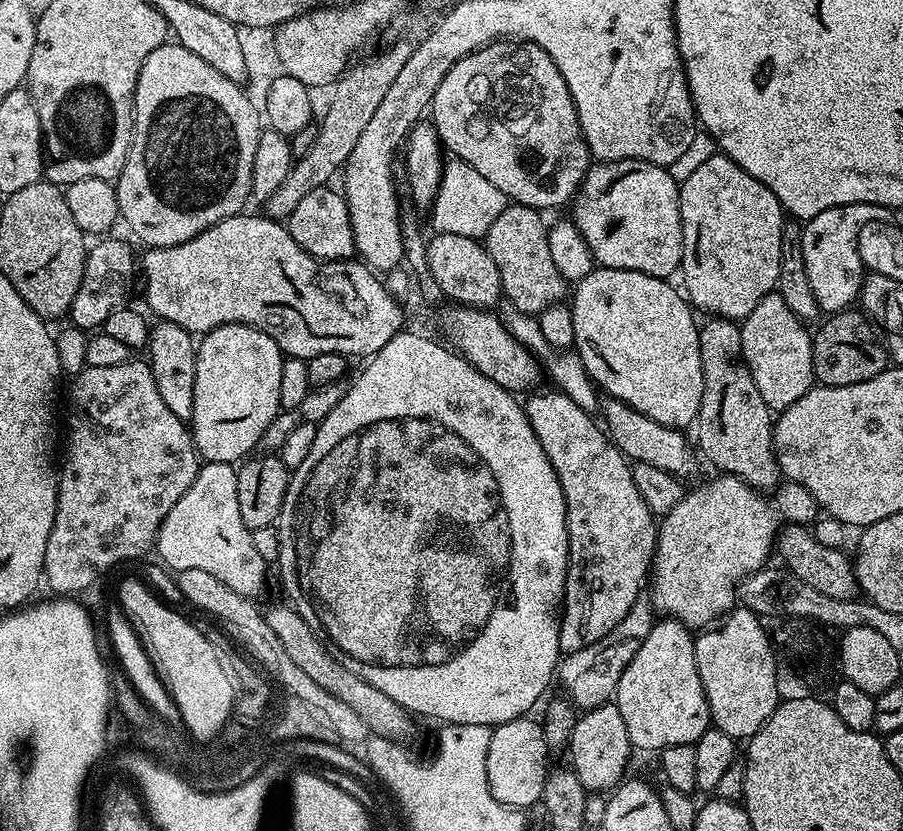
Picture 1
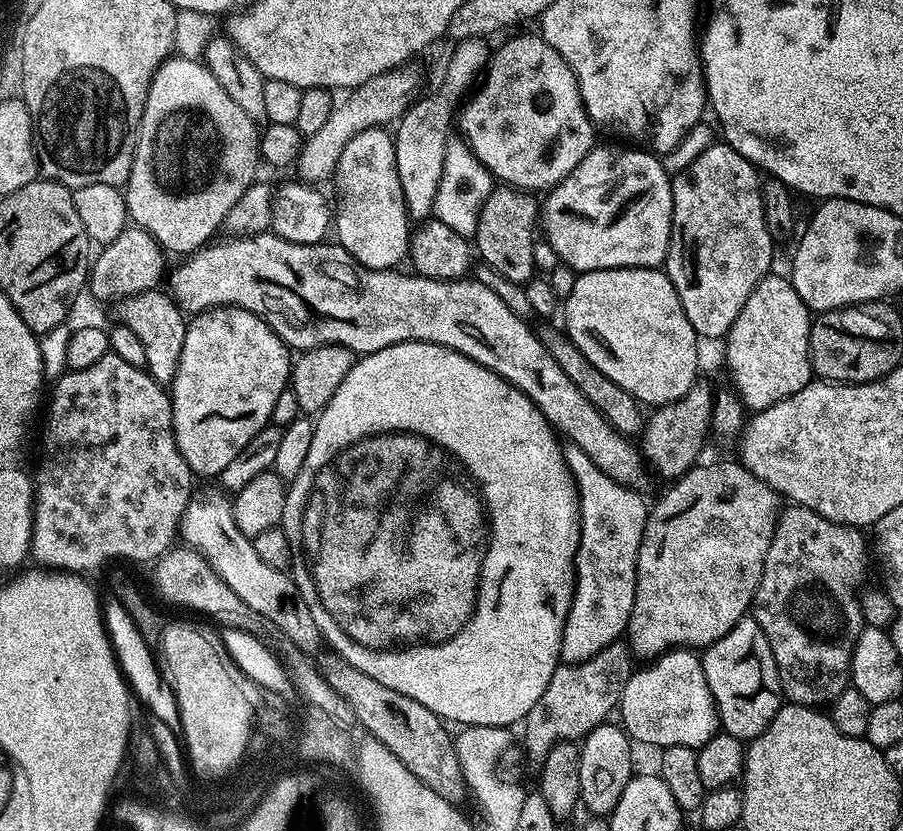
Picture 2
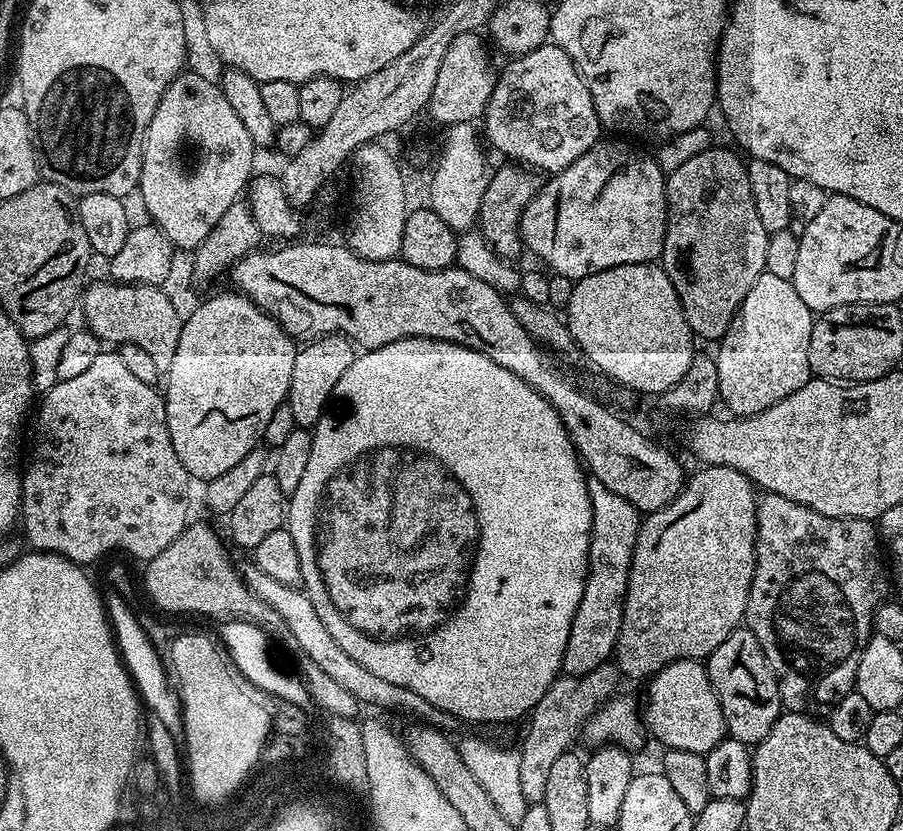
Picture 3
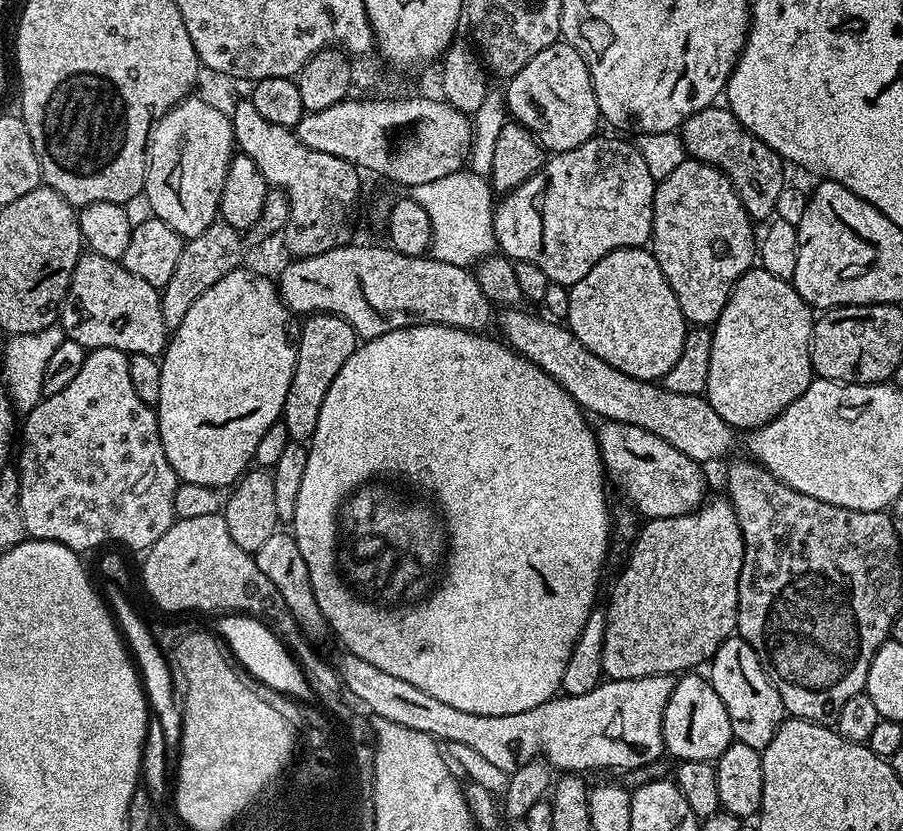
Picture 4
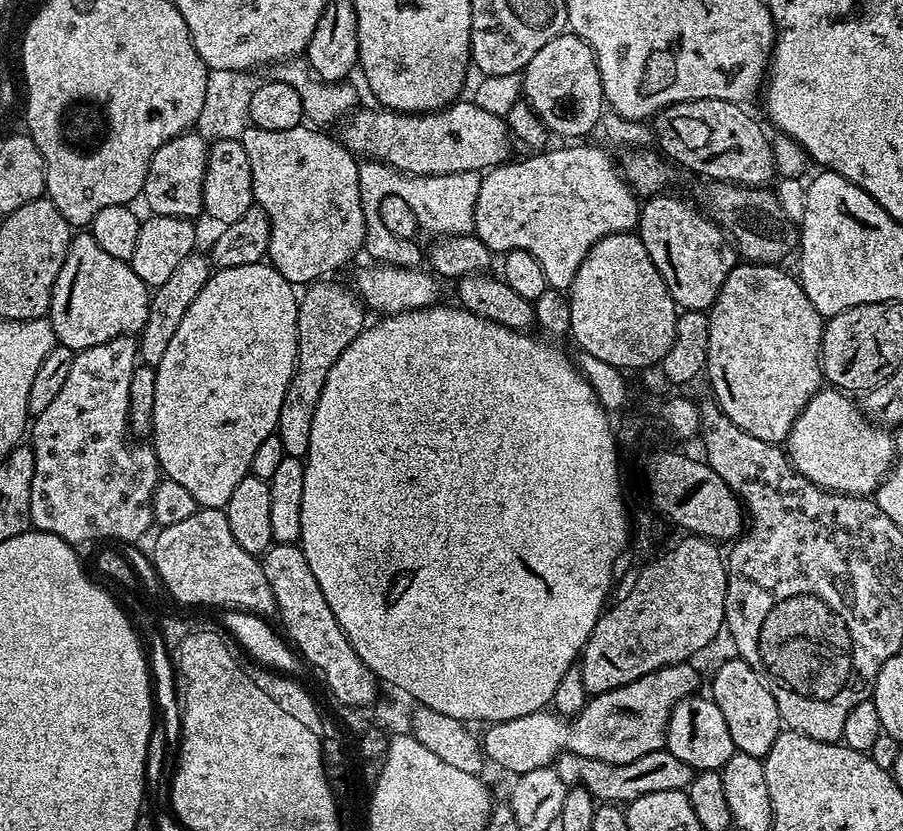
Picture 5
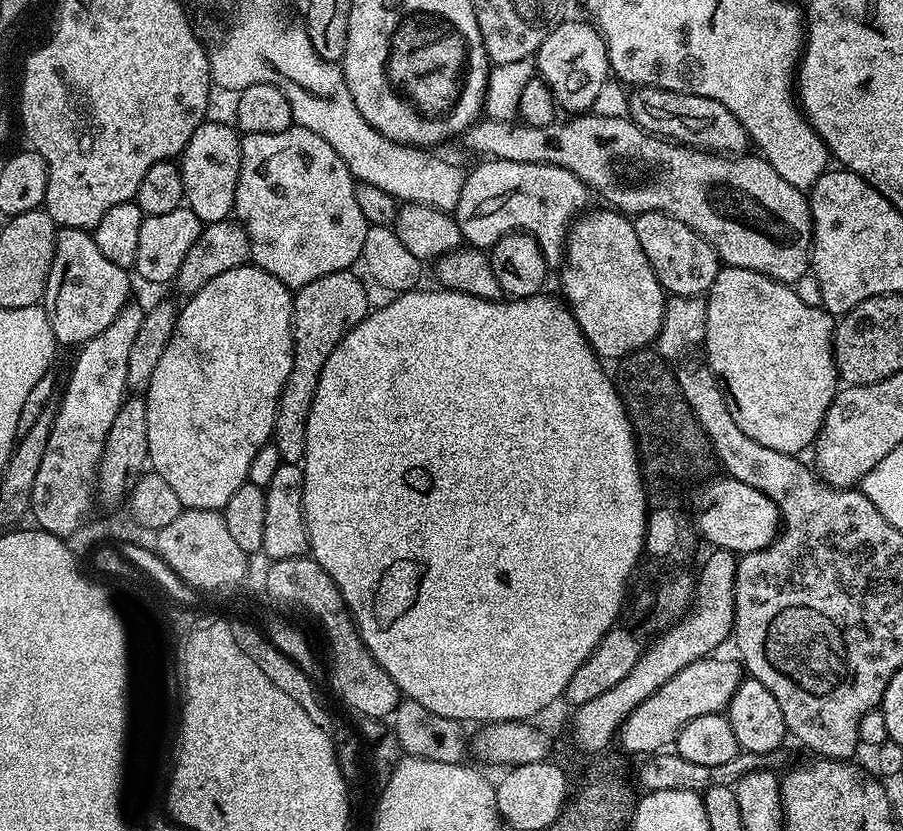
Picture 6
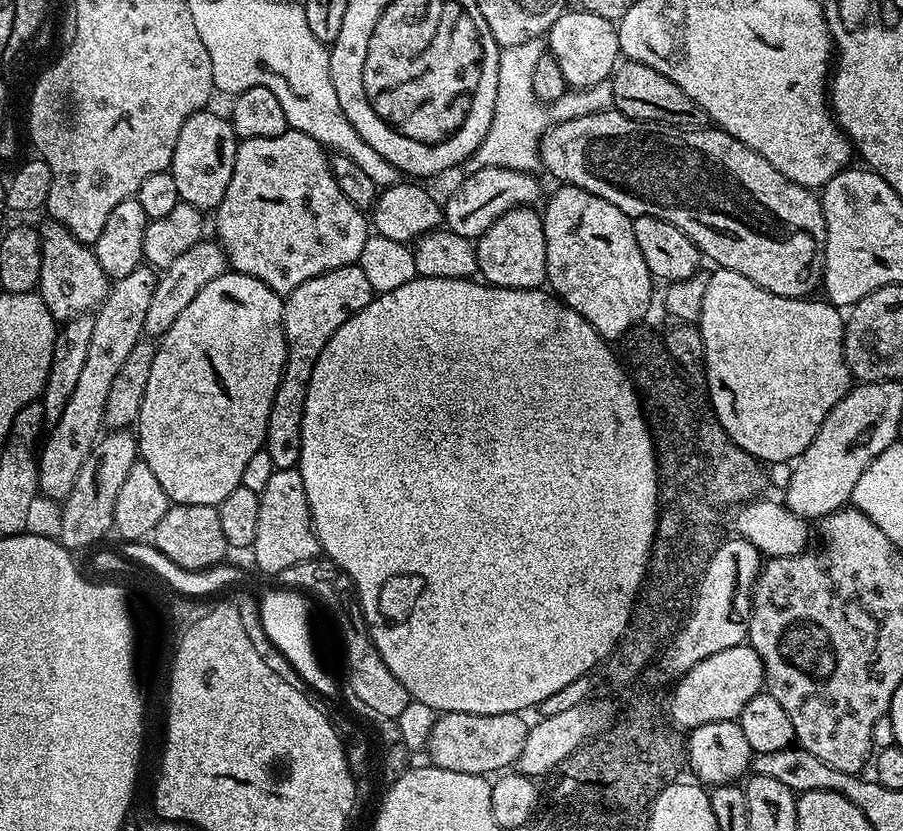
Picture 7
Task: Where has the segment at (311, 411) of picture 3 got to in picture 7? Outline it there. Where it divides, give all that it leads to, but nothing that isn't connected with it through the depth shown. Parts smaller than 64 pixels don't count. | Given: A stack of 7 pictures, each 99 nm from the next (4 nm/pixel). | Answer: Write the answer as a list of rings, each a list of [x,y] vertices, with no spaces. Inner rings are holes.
[[[354,263],[318,274],[310,278],[310,282],[302,282],[302,286],[298,286],[284,300],[284,337],[288,343],[288,353],[274,402],[270,406],[263,447],[276,468],[296,468],[300,463],[302,410],[306,406],[306,390],[310,386],[310,374],[314,374],[314,362],[318,362],[318,354],[326,350],[326,342],[334,338],[334,330],[358,314],[358,310],[365,308],[373,295],[366,273],[359,263]]]

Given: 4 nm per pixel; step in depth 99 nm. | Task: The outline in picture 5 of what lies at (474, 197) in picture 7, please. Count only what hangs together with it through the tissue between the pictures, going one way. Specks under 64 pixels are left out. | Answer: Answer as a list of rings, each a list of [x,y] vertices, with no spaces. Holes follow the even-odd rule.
[[[572,142],[569,148],[552,146],[525,155],[528,156],[525,160],[513,159],[487,169],[480,178],[478,202],[474,202],[474,235],[493,254],[514,250],[526,250],[534,254],[552,290],[571,288],[578,266],[582,266],[586,254],[602,238],[619,232],[632,232],[640,223],[641,201],[624,179],[614,156],[612,160],[606,149],[584,143],[588,142]]]

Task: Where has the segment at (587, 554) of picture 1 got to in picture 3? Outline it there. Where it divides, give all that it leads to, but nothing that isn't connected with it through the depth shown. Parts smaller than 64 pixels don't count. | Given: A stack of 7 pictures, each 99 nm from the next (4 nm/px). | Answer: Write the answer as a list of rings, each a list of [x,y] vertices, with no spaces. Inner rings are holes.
[[[589,479],[588,493],[592,503],[592,541],[588,547],[588,577],[582,590],[582,602],[578,602],[574,622],[570,626],[570,638],[566,638],[562,665],[563,675],[566,676],[590,674],[590,670],[596,670],[598,666],[607,664],[613,659],[618,642],[618,630],[622,626],[622,610],[632,569],[632,551],[636,545],[636,535],[642,519],[642,513],[633,504],[626,502],[626,498],[614,494],[614,490],[608,490],[598,480]]]

